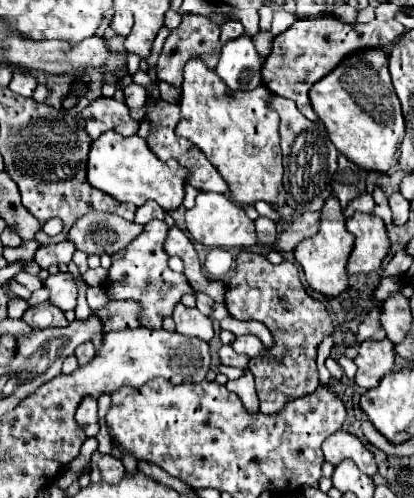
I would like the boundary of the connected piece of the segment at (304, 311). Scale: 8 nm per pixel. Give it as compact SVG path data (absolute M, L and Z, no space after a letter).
M243 250L237 254L235 264L237 274L225 292L225 306L237 320L263 322L273 336L273 346L251 358L249 370L255 376L261 412L275 414L283 410L289 400L311 394L319 386L315 364L317 346L323 338L333 334L333 322L325 304L305 292L293 262L283 260L281 264L271 264L263 254Z

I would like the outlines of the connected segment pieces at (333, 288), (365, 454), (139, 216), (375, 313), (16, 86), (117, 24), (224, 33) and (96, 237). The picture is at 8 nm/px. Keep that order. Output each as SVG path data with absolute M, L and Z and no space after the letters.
M329 198L321 210L321 226L319 232L313 238L303 240L297 248L295 248L295 260L303 266L305 272L305 280L309 284L311 290L327 296L327 298L335 298L339 296L343 290L347 290L347 258L353 250L353 234L349 234L345 230L345 216L341 206L337 206L337 198Z
M338 430L323 442L321 448L324 459L333 466L337 466L341 460L349 458L359 466L359 470L363 474L373 476L377 472L373 454L361 444L360 439L350 433Z
M145 202L145 206L137 208L137 214L135 214L135 222L145 226L147 222L151 220L163 220L165 218L165 212L161 210L161 206L157 206L157 202Z
M381 306L373 308L365 320L359 324L359 332L357 332L357 340L363 342L363 340L369 340L369 338L385 338L385 330L379 322L379 314L381 314Z
M15 70L9 88L11 88L15 94L21 94L21 96L29 98L29 96L33 96L33 90L37 88L37 80L35 80L31 74L23 72L23 70Z
M115 12L113 20L111 20L111 28L119 34L119 36L127 36L131 32L133 26L133 16L123 14L123 12Z
M228 20L223 26L220 26L220 31L220 42L225 45L229 40L235 40L239 38L239 34L243 34L243 26L237 20Z
M89 212L81 216L67 234L67 240L85 254L115 254L133 242L141 234L141 226L125 222L117 214Z

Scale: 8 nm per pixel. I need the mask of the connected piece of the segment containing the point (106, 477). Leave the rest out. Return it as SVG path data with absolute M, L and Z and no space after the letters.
M95 452L91 458L91 482L121 482L125 468L119 458Z

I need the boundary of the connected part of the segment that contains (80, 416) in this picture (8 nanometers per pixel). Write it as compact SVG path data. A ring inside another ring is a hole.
M85 400L85 402L81 402L81 406L77 408L75 418L77 418L79 426L85 430L87 436L97 436L97 432L99 432L97 402L93 402L93 400Z

